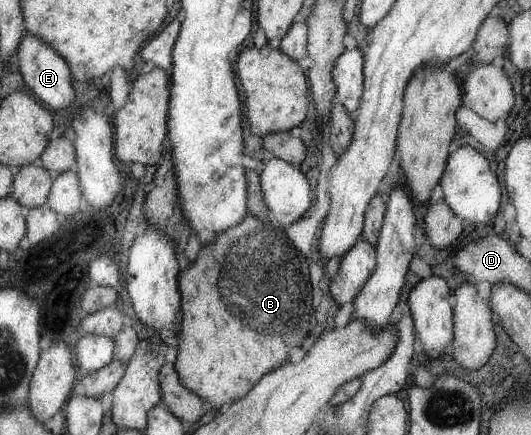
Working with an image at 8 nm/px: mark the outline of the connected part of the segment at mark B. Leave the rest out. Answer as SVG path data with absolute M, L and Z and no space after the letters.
M250 168L245 171L247 181L247 193L249 193L249 214L238 224L228 228L226 231L215 236L212 242L203 246L198 254L195 262L190 263L189 267L178 275L178 289L182 291L182 321L179 327L179 333L176 333L179 340L177 345L177 361L174 363L175 370L178 371L179 378L189 390L193 390L195 394L203 397L212 407L217 407L217 411L222 411L236 400L241 400L247 393L254 389L260 380L268 372L271 372L279 363L287 360L289 352L293 347L301 347L303 341L314 332L314 328L309 328L309 319L311 319L311 293L305 293L309 287L309 279L307 279L307 263L305 259L299 255L299 251L291 245L291 241L287 239L284 229L272 223L269 219L269 209L264 201L260 189L260 173L256 173Z

